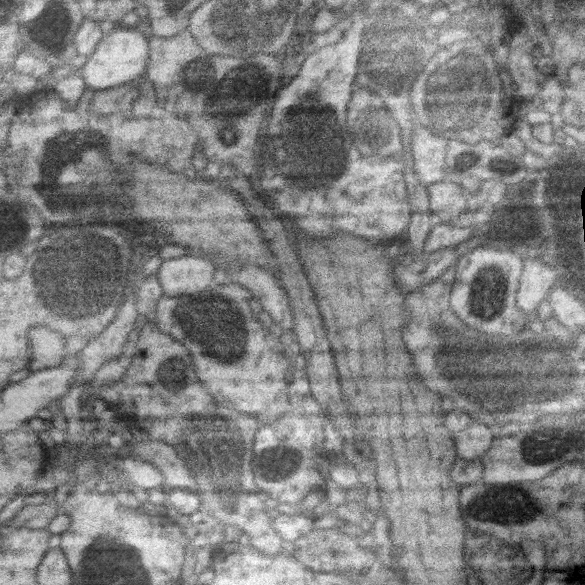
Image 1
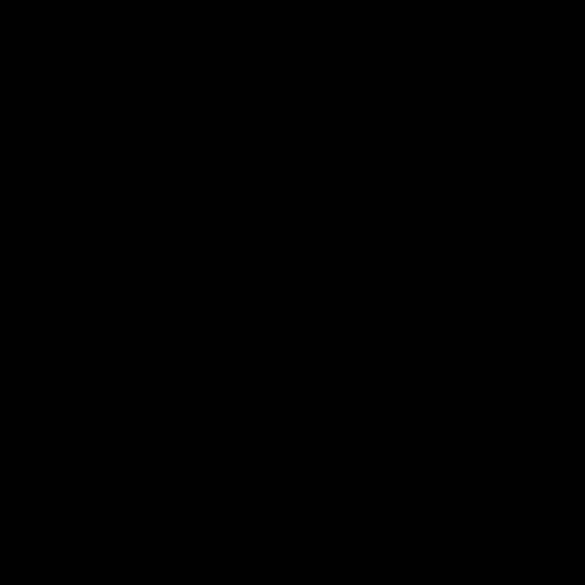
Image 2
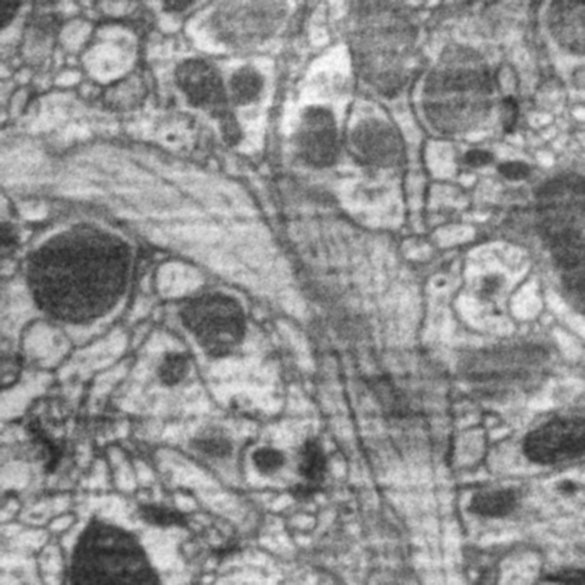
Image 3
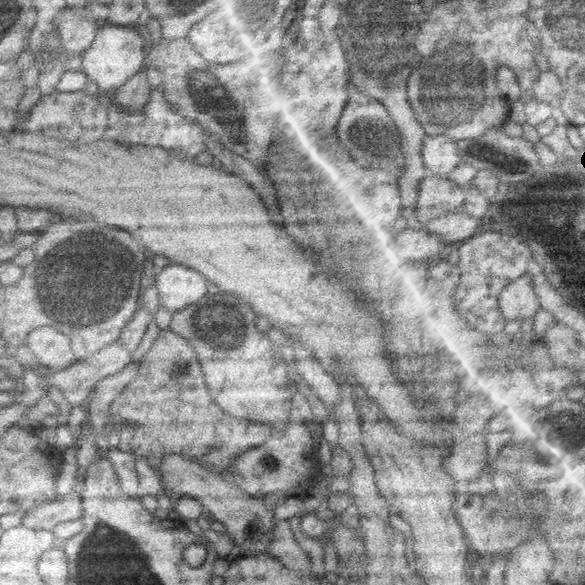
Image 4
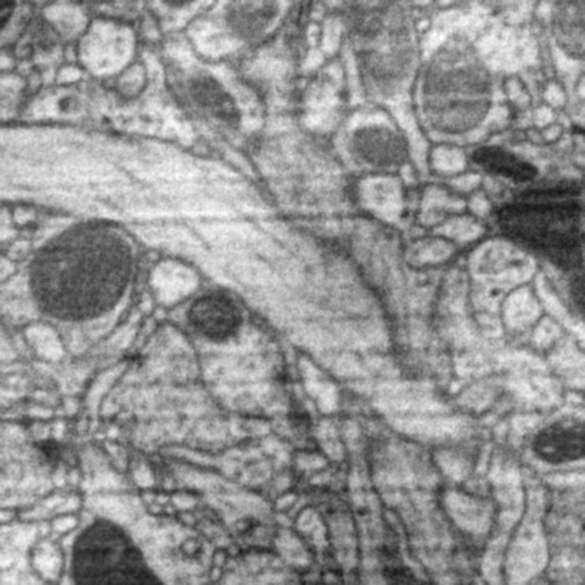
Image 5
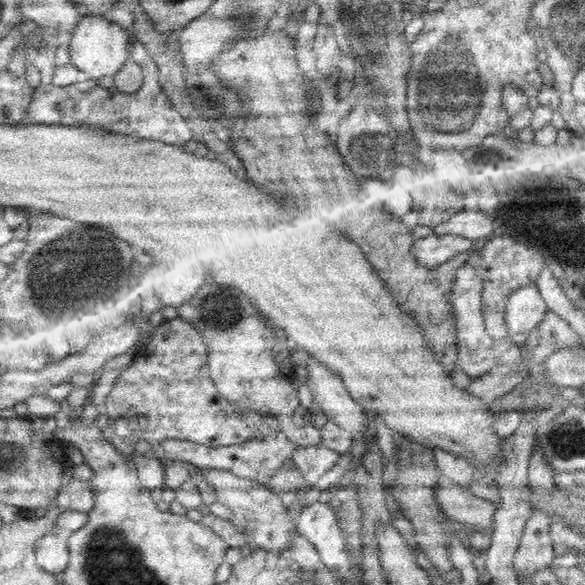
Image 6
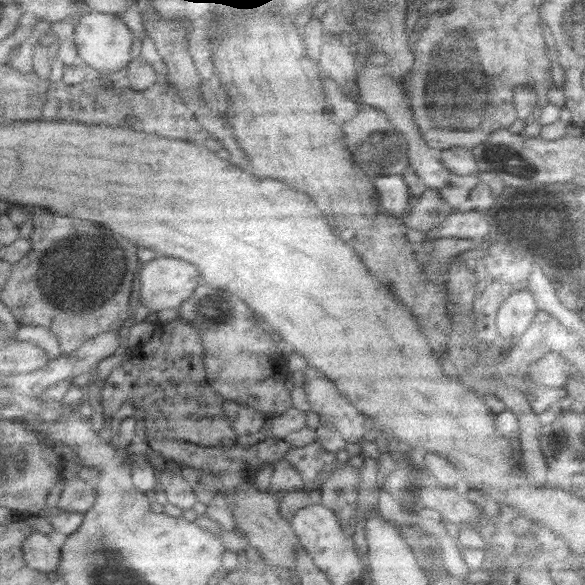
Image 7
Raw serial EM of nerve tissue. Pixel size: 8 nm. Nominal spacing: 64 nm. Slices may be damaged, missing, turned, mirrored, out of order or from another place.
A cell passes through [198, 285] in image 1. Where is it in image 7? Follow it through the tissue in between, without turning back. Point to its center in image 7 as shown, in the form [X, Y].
[167, 284]

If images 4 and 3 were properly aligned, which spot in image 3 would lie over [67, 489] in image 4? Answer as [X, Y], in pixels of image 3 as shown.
[62, 483]

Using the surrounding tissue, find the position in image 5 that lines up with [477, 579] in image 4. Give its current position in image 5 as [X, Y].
[472, 573]

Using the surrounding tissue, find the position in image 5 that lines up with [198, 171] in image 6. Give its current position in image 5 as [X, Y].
[204, 169]

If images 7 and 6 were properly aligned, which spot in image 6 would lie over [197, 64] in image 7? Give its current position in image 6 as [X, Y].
[191, 66]

